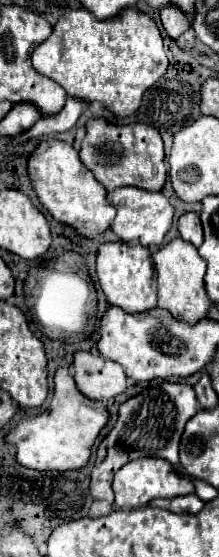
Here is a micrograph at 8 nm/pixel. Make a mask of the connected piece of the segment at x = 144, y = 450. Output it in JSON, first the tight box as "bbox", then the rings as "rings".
{"bbox":[90,382,198,502],"rings":[[[162,382],[158,386],[152,386],[146,392],[140,392],[132,398],[128,398],[124,404],[120,404],[116,424],[112,430],[102,438],[98,450],[96,450],[96,464],[90,476],[90,494],[94,500],[106,500],[114,502],[112,494],[112,478],[114,474],[130,460],[146,458],[146,456],[158,456],[168,460],[176,472],[182,474],[180,462],[178,462],[178,444],[180,436],[184,432],[184,424],[198,412],[198,400],[196,392],[190,384],[184,382]]]}

